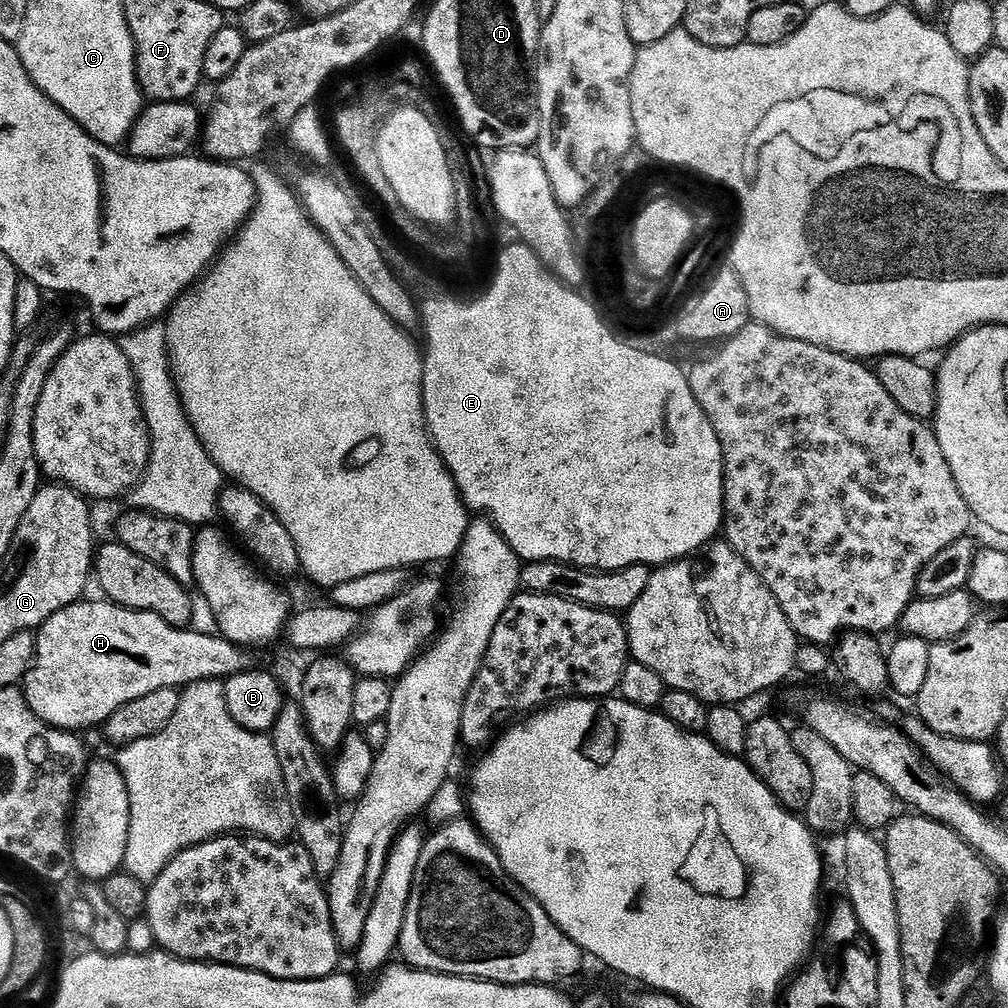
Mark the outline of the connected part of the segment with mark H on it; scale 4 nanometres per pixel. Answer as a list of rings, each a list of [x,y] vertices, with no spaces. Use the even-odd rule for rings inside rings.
[[[99,598],[100,600],[88,599],[81,599],[78,604],[71,604],[62,610],[58,610],[58,614],[54,614],[49,618],[36,632],[36,659],[32,661],[32,668],[22,681],[22,691],[26,707],[34,710],[36,719],[46,722],[51,728],[63,728],[65,732],[79,733],[81,731],[80,728],[92,728],[95,724],[96,727],[102,726],[119,708],[134,702],[134,698],[142,698],[146,694],[154,694],[154,690],[162,690],[163,688],[180,690],[189,684],[202,682],[203,680],[224,682],[229,677],[238,675],[240,672],[249,671],[253,667],[251,658],[244,653],[247,651],[241,645],[225,640],[219,634],[211,636],[208,632],[192,632],[193,630],[188,628],[176,628],[174,625],[166,623],[161,616],[153,612],[135,612],[133,608],[123,608],[122,605],[113,604],[104,598]]]

